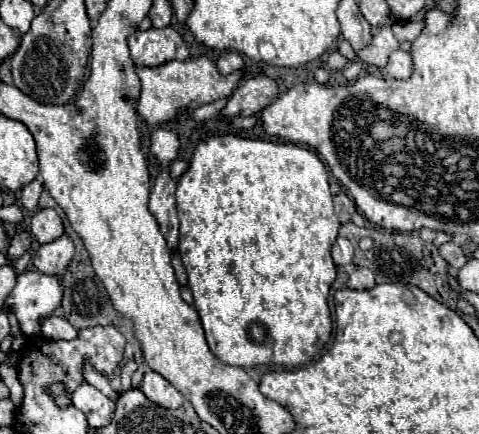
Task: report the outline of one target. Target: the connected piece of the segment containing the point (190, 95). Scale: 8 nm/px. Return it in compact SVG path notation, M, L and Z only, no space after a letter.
M208 57L168 61L158 67L136 67L136 73L142 85L136 111L148 125L162 125L172 121L182 107L196 109L204 103L212 103L216 99L228 97L242 79L242 71L236 71L236 75L226 75L226 77L220 75L216 65Z

